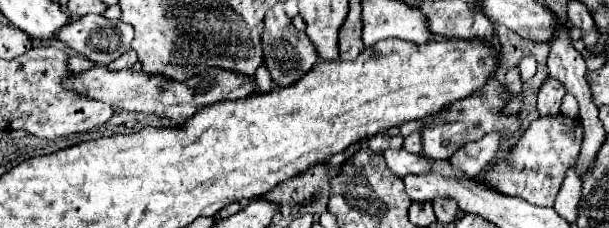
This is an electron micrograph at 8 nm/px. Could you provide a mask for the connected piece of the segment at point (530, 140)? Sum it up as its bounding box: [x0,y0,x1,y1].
[486,115,582,207]

